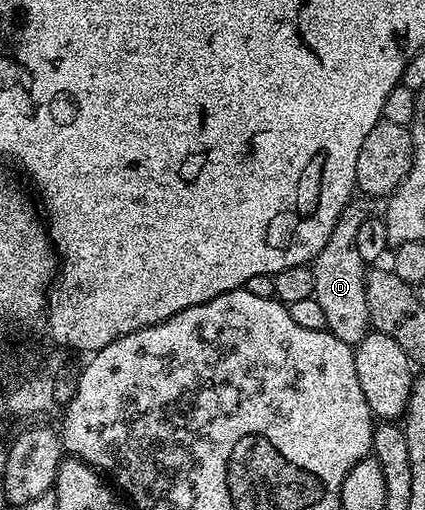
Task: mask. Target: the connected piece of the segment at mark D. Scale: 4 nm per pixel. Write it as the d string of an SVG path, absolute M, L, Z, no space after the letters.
M358 201L348 203L347 208L337 217L337 225L333 225L333 233L329 233L329 241L325 241L325 249L317 253L317 257L310 264L315 282L313 298L317 305L325 312L327 330L332 331L341 341L357 344L372 330L369 301L367 300L367 272L368 264L363 262L361 253L357 253L357 233L361 225L369 217Z

